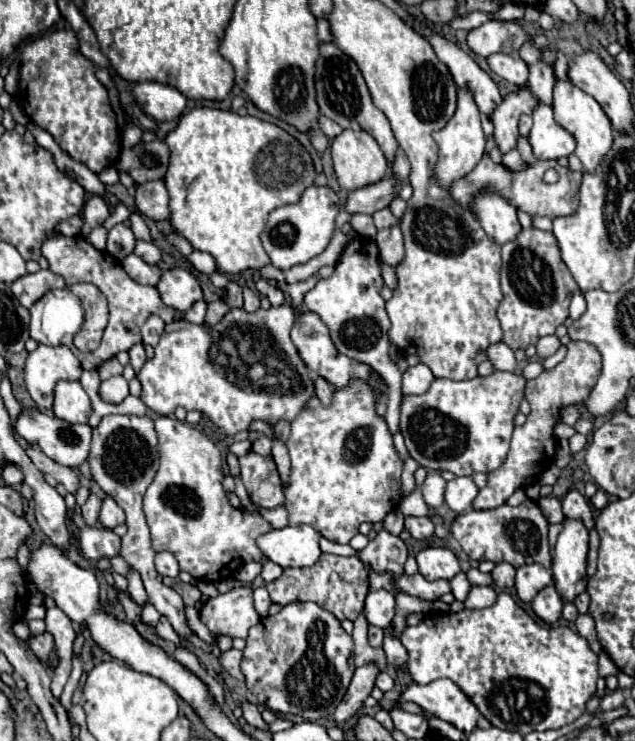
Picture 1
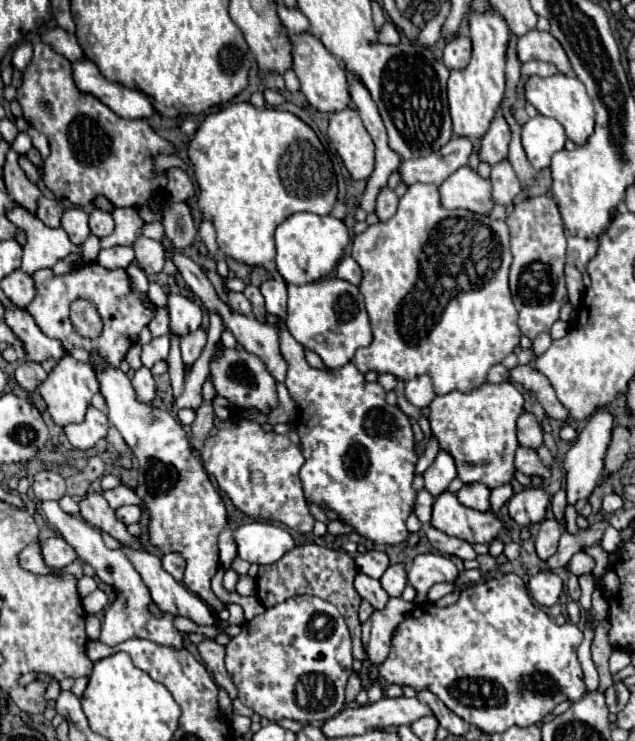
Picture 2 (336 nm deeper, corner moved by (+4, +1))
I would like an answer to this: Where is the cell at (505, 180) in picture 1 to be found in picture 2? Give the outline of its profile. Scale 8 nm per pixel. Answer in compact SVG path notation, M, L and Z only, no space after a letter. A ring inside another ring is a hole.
M451 136L451 140L437 152L415 158L415 160L403 160L401 176L407 186L415 182L427 182L427 184L441 184L447 176L451 176L457 168L467 166L471 156L473 144L467 138Z

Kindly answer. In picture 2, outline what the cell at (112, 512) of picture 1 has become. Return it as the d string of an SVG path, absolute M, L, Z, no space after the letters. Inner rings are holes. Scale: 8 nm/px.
M121 506L115 512L117 512L117 518L123 520L125 524L133 524L141 520L141 506Z

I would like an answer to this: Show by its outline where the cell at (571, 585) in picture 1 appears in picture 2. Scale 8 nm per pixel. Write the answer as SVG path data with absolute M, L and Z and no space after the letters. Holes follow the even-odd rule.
M597 408L595 414L589 418L587 426L577 436L575 444L571 446L571 450L565 454L563 466L567 470L567 502L569 504L575 504L579 498L589 498L591 492L595 490L595 486L599 484L601 474L603 474L605 452L607 452L607 446L611 442L611 430L613 430L613 426L615 426L613 414L607 412L605 408Z

